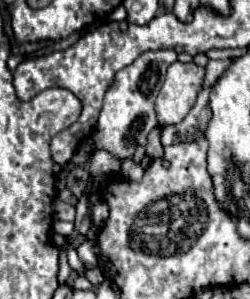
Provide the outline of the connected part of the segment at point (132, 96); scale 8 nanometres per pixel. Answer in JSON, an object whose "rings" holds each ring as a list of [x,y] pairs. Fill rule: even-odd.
{"rings":[[[156,50],[140,54],[130,66],[116,72],[112,84],[104,94],[102,112],[98,118],[96,132],[92,136],[96,148],[108,150],[116,158],[130,158],[138,144],[146,144],[146,136],[152,128],[158,126],[154,102],[160,92],[160,84],[164,84],[164,76],[168,66],[176,62],[174,50]]]}

